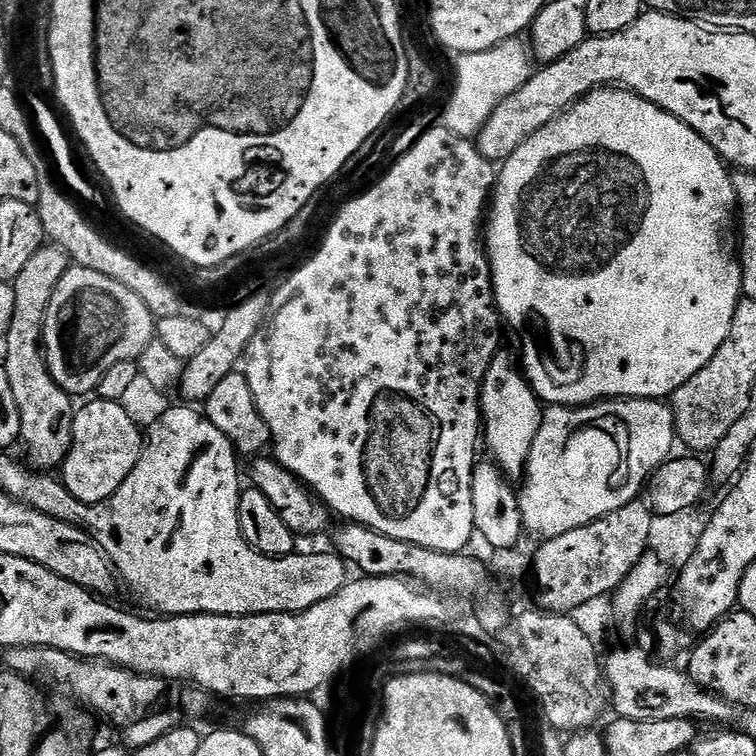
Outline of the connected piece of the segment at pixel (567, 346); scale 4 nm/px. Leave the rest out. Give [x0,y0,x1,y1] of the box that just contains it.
[486,86,742,406]

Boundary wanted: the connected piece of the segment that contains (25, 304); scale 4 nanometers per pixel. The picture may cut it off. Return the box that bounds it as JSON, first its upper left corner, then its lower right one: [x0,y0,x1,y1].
[2,246,74,470]

